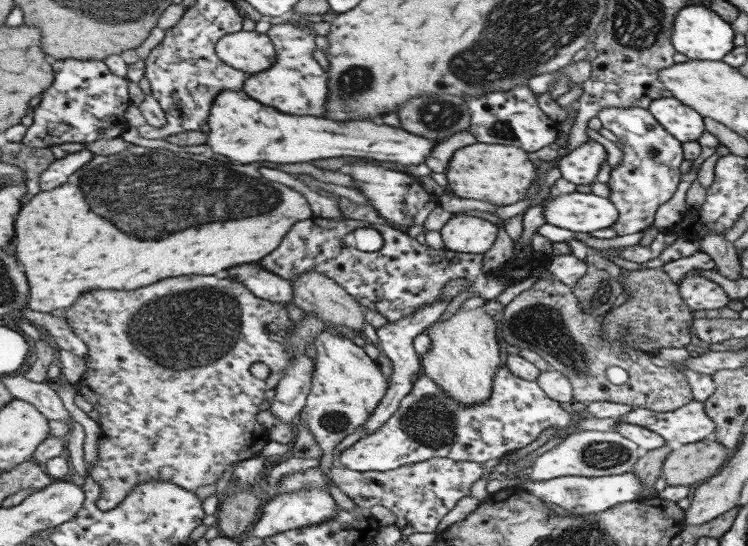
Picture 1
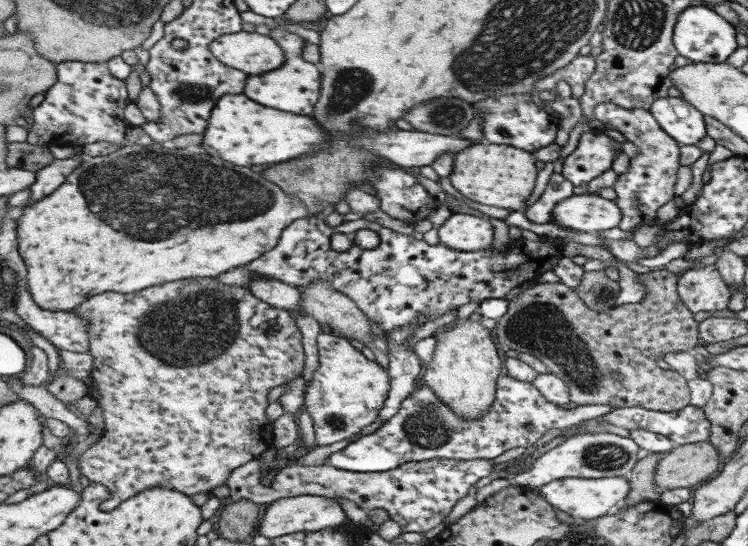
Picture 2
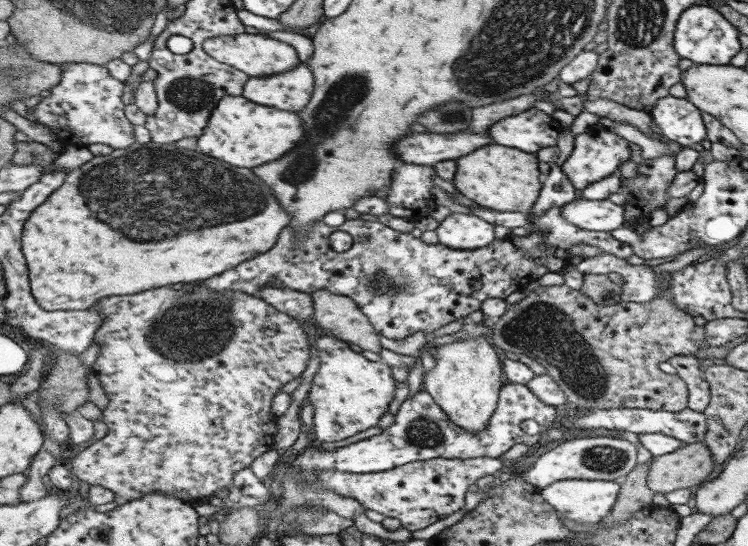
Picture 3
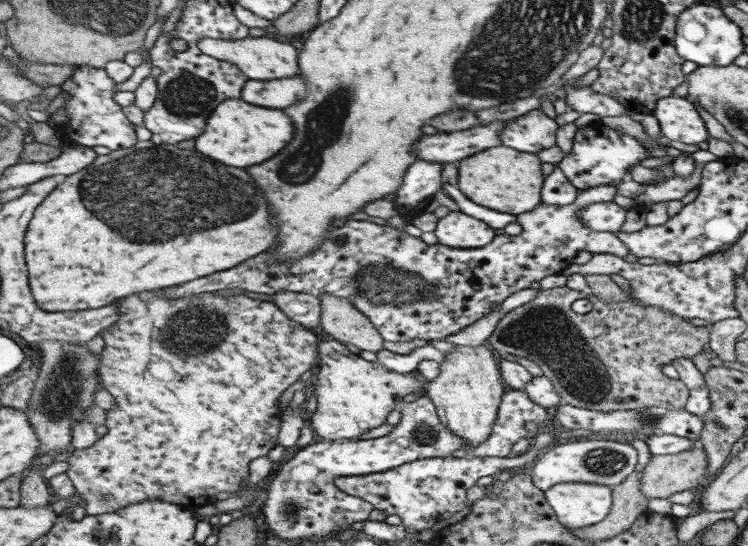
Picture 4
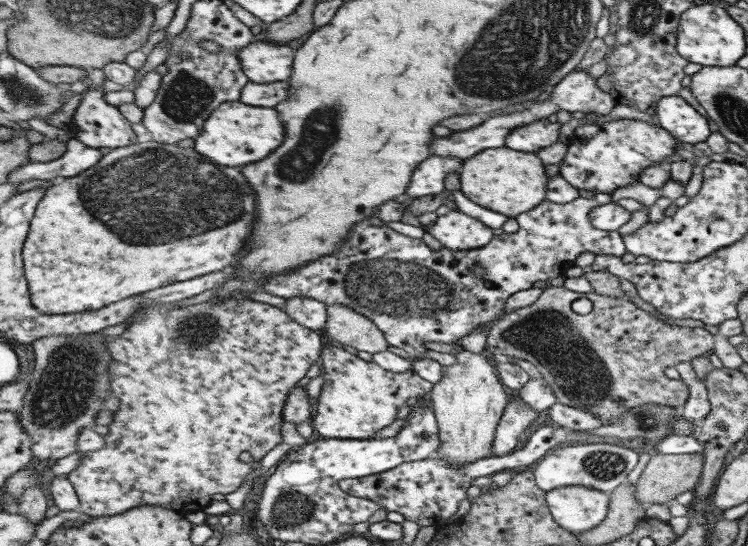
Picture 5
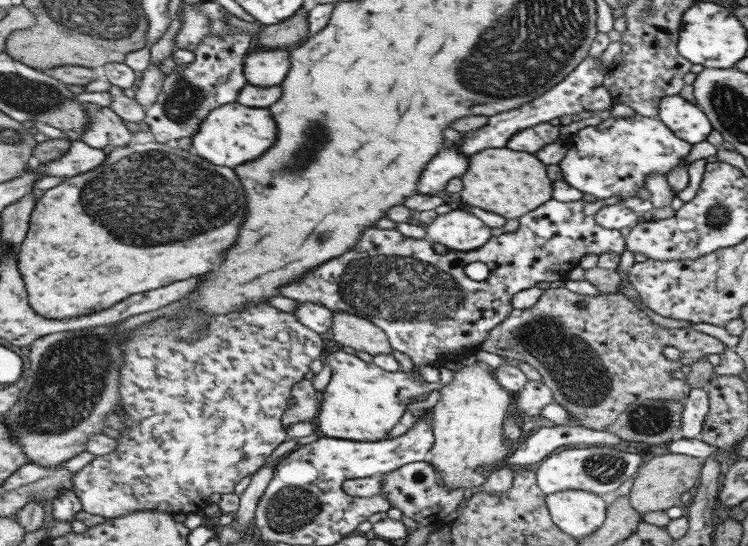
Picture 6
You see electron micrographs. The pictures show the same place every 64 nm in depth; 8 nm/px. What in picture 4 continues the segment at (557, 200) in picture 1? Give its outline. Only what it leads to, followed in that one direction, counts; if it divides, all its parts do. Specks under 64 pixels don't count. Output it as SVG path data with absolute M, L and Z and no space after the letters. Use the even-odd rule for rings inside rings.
M595 202L583 208L579 215L591 229L599 232L615 233L625 220L626 210L615 202Z

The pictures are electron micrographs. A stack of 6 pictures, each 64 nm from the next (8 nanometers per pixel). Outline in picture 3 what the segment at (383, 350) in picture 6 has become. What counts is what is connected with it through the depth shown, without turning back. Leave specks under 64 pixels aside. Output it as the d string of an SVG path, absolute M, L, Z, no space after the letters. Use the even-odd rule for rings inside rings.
M319 290L312 294L316 323L344 342L380 357L381 336L353 298Z

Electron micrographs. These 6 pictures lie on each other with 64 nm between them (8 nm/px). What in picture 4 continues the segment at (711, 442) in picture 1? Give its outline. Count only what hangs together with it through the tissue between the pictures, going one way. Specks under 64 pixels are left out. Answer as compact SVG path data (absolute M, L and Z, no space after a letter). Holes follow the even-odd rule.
M699 445L691 450L652 455L639 477L645 498L668 499L675 492L697 490L704 483L707 456Z

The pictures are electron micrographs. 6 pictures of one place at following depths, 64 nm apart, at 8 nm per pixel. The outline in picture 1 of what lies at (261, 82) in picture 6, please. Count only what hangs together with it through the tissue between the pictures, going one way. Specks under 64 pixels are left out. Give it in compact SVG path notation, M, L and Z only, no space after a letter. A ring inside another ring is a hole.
M242 30L219 40L218 56L223 63L253 75L277 63L278 49L267 32Z

